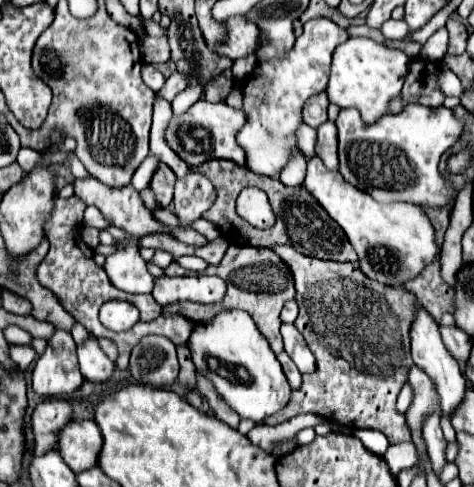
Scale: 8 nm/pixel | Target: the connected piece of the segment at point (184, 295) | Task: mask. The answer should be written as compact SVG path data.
M188 276L188 278L156 278L154 284L154 300L160 306L168 306L174 302L190 300L190 302L204 302L214 304L222 302L226 294L226 284L218 276Z

